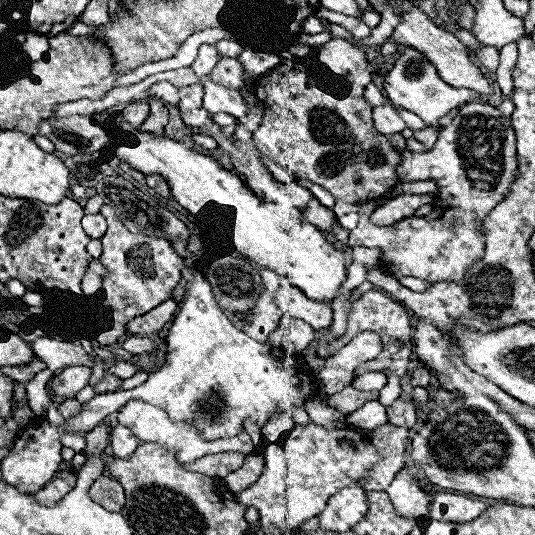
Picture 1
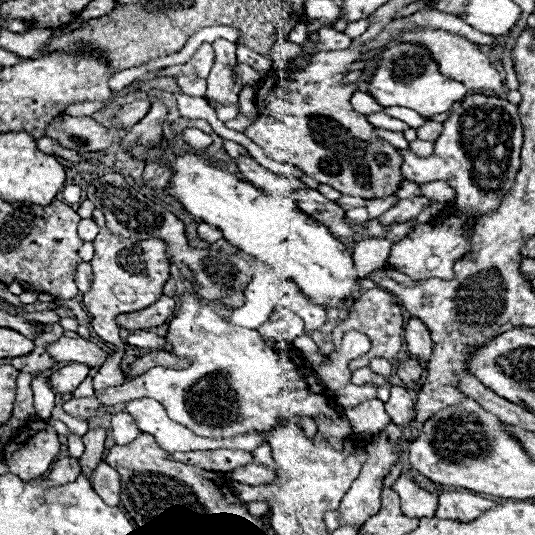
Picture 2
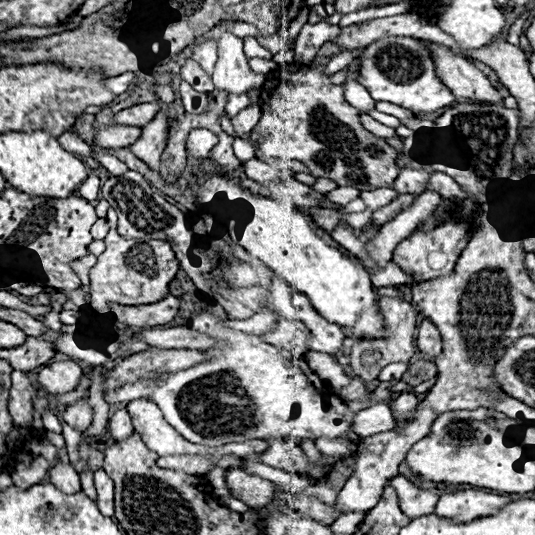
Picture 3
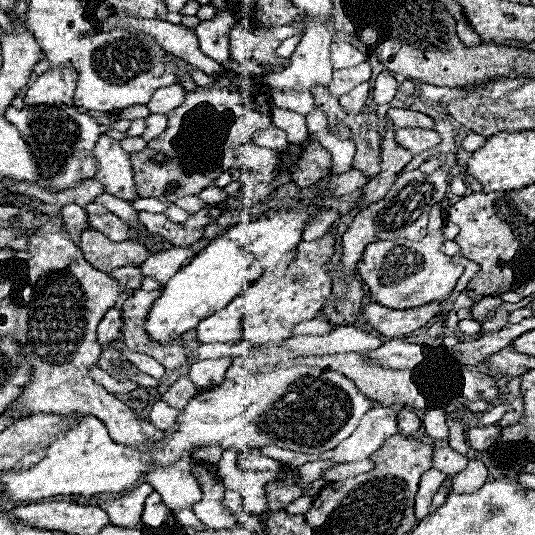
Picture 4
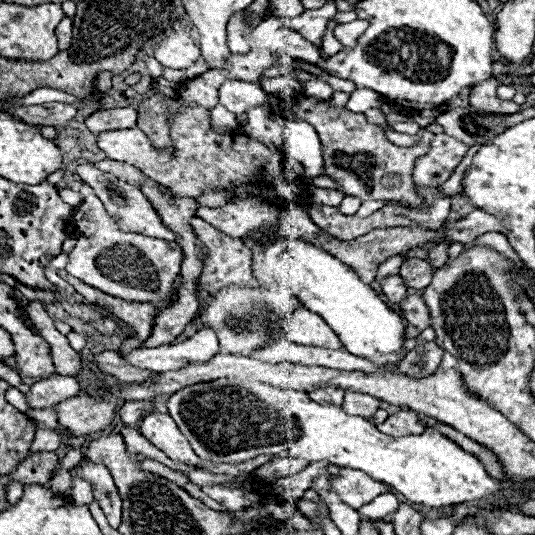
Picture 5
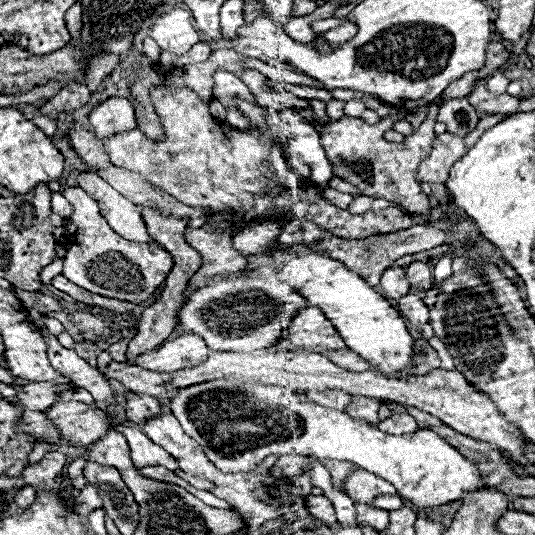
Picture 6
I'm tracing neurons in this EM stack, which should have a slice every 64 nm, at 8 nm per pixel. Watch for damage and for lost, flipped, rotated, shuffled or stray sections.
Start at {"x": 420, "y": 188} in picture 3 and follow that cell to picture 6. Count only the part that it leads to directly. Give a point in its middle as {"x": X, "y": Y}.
{"x": 448, "y": 150}

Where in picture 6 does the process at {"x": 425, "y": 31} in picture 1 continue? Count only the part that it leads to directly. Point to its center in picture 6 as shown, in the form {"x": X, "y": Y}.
{"x": 486, "y": 105}

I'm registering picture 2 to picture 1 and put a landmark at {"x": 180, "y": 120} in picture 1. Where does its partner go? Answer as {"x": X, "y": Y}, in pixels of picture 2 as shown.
{"x": 181, "y": 115}

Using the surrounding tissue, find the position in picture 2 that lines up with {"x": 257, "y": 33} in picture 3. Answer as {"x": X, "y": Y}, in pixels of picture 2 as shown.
{"x": 252, "y": 39}

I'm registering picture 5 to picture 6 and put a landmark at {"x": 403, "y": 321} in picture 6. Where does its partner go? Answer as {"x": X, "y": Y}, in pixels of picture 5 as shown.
{"x": 402, "y": 318}

